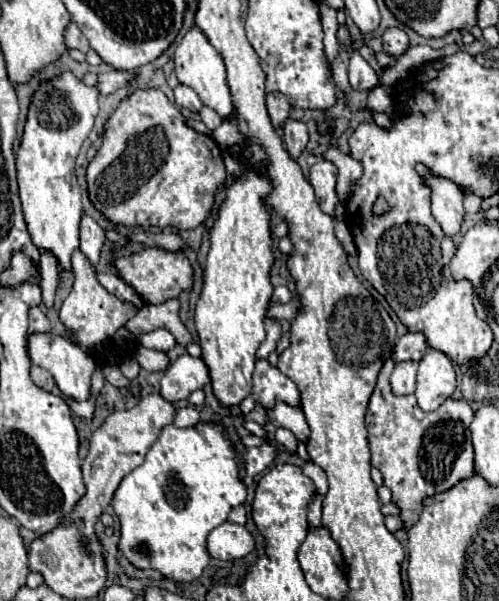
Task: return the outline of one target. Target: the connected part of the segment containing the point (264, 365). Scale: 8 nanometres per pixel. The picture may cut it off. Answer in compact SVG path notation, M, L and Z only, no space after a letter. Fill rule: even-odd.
M268 360L256 362L252 396L256 404L264 406L266 410L272 408L276 400L282 400L292 406L300 404L300 392L296 384L288 376L284 376L276 366L270 366Z

